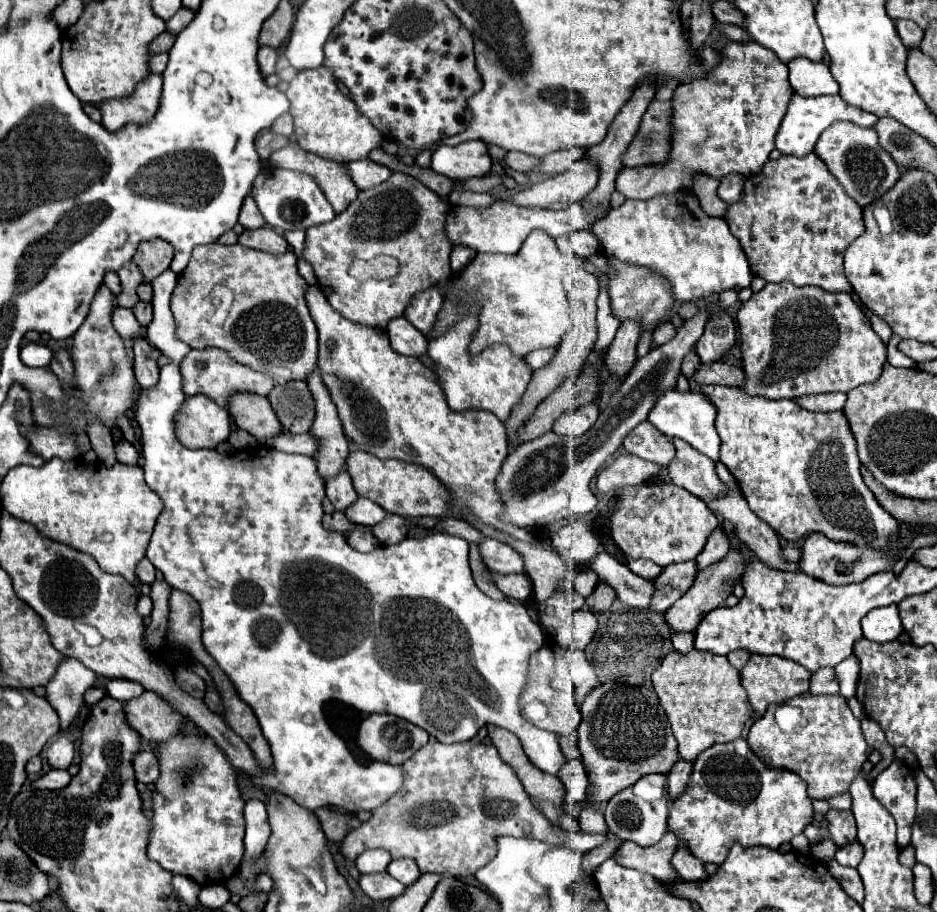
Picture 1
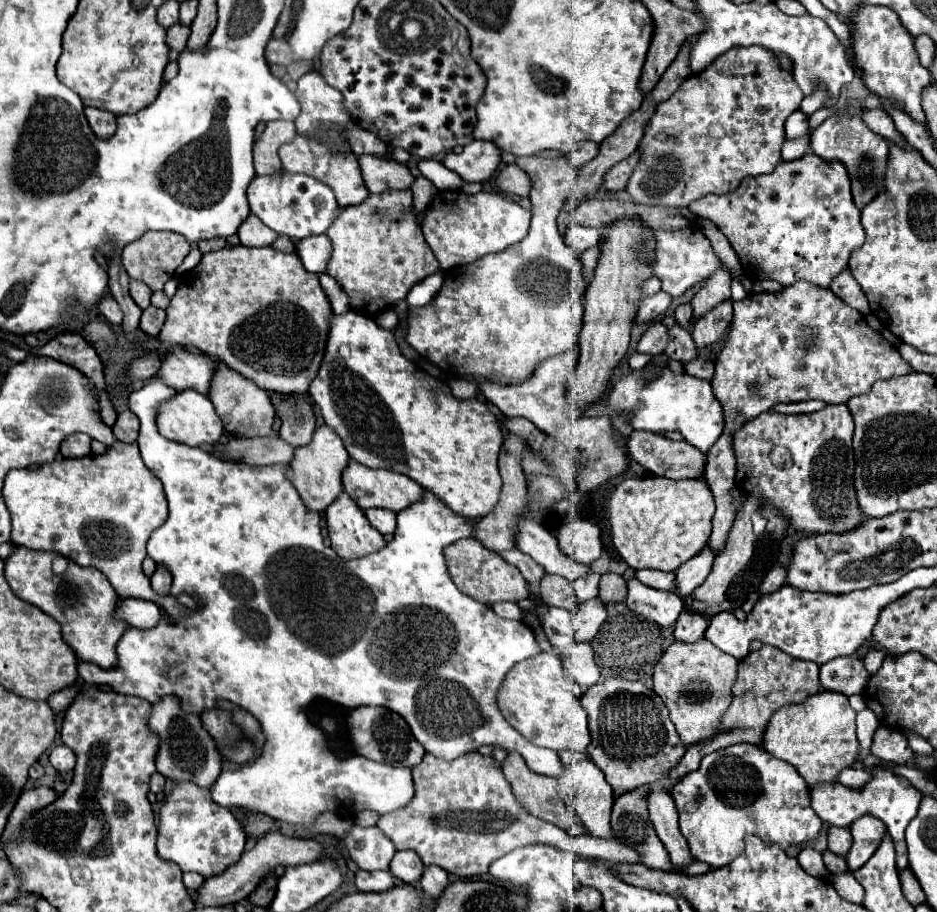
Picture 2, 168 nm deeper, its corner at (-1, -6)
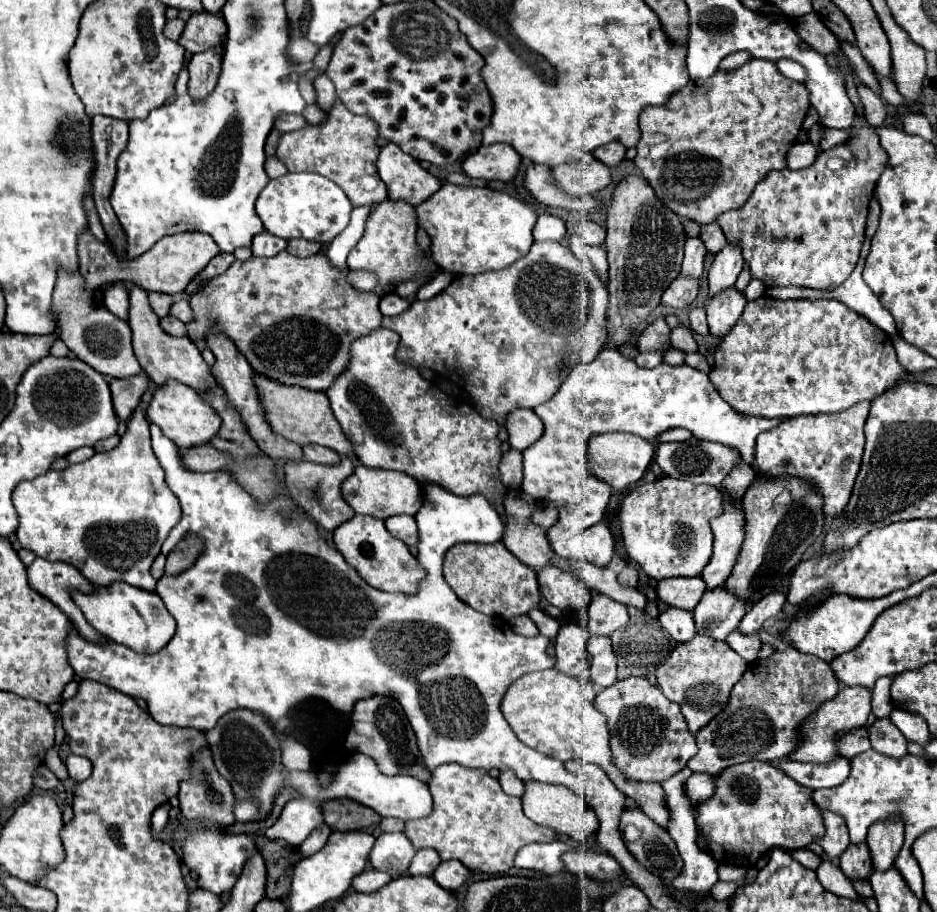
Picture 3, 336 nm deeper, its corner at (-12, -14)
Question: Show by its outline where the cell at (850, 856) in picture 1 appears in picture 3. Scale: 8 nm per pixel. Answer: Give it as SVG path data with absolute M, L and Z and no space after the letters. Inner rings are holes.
M888 818L870 826L866 844L870 848L874 870L888 870L904 842L904 824L900 818Z

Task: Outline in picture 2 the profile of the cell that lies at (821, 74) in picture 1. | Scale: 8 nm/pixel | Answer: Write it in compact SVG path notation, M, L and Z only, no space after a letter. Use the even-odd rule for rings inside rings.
M817 90L815 94L811 94L811 96L805 96L805 98L803 98L803 102L801 102L799 110L801 110L801 112L805 112L805 114L813 114L815 110L819 110L819 108L825 104L825 100L827 100L825 90Z

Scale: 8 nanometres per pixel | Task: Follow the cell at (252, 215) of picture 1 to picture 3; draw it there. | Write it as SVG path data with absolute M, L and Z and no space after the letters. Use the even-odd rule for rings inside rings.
M266 230L252 240L252 254L254 256L276 256L282 250L286 250L286 240L276 238L274 234L268 234Z

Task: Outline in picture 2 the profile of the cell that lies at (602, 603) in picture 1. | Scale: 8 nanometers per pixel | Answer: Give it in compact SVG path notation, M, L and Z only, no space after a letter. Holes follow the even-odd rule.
M607 572L601 576L599 582L599 598L605 604L613 604L613 602L625 602L627 598L627 582L623 576Z

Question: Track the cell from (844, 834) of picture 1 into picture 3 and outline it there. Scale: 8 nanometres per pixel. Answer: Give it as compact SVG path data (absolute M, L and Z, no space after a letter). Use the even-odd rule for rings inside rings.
M850 844L840 856L840 868L850 878L868 878L872 872L872 858L866 844Z

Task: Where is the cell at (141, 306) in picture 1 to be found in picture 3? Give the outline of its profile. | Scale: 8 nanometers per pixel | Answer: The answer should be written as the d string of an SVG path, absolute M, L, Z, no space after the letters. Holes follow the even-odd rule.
M164 316L164 318L160 320L160 326L162 326L162 330L164 330L166 334L170 334L170 336L184 336L184 334L186 334L184 322L180 322L180 320L174 318L174 316Z

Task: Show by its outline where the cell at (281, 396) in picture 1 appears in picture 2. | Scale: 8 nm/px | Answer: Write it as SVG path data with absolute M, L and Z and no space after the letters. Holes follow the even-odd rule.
M289 396L277 410L283 420L281 438L293 448L307 446L315 432L315 416L307 396Z

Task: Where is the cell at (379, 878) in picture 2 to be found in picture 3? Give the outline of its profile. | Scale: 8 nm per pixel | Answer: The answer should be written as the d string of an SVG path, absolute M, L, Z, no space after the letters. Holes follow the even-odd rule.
M368 870L368 872L362 872L360 876L354 878L352 888L354 888L356 892L376 892L376 890L380 890L382 886L386 886L388 882L392 882L392 876L390 876L388 872Z

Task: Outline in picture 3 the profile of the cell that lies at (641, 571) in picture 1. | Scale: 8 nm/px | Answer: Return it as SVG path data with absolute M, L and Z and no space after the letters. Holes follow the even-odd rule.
M666 578L656 584L658 600L682 610L692 610L700 602L704 590L706 584L700 578Z

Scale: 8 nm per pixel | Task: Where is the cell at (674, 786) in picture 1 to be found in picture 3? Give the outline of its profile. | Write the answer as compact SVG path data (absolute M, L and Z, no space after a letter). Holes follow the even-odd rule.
M763 630L758 635L763 643L774 646L774 654L748 666L740 682L734 686L728 706L696 734L698 754L686 764L692 772L716 776L720 770L746 760L782 760L782 756L788 756L796 746L798 724L840 690L828 662L800 654L796 648L786 644L784 638Z

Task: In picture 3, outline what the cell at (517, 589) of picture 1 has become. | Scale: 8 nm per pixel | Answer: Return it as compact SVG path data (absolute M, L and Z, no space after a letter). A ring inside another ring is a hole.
M502 542L496 544L456 544L446 552L444 578L456 596L468 606L488 616L510 620L528 614L540 602L536 572L510 554Z

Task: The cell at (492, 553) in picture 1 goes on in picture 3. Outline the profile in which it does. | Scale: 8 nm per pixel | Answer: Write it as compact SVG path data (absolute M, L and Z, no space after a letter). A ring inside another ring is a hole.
M544 566L538 572L538 584L542 590L542 596L556 608L564 610L568 608L568 596L570 588L574 586L574 578L556 566Z

